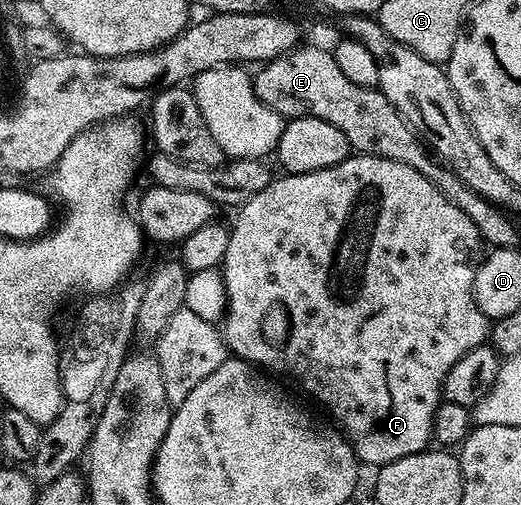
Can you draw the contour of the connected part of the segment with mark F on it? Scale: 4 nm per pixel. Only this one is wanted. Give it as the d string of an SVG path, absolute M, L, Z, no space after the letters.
M357 154L344 158L339 164L335 164L331 168L323 168L316 170L310 174L291 174L286 173L285 178L274 177L267 188L263 188L263 192L259 192L255 196L251 196L251 200L247 200L236 211L237 219L231 222L229 239L227 240L227 252L225 259L221 261L219 267L219 277L223 283L223 298L227 303L227 313L224 315L225 332L223 328L223 341L227 347L228 353L234 359L240 359L243 363L252 364L254 367L262 368L266 366L269 370L274 370L277 374L290 374L323 409L329 410L329 414L345 429L344 437L347 439L349 446L358 463L373 466L372 468L380 468L399 460L403 456L411 456L418 454L420 450L430 449L431 442L429 437L434 437L434 423L437 420L437 412L443 405L443 383L445 377L455 363L460 360L467 352L471 352L476 346L486 345L491 338L491 319L489 319L479 308L479 304L473 295L473 281L477 275L477 265L482 257L483 239L479 228L475 228L475 224L471 220L471 216L467 216L467 212L463 212L455 204L451 204L451 200L444 194L441 189L431 180L423 177L418 170L411 168L402 162L396 162L390 158L376 158L373 154Z

